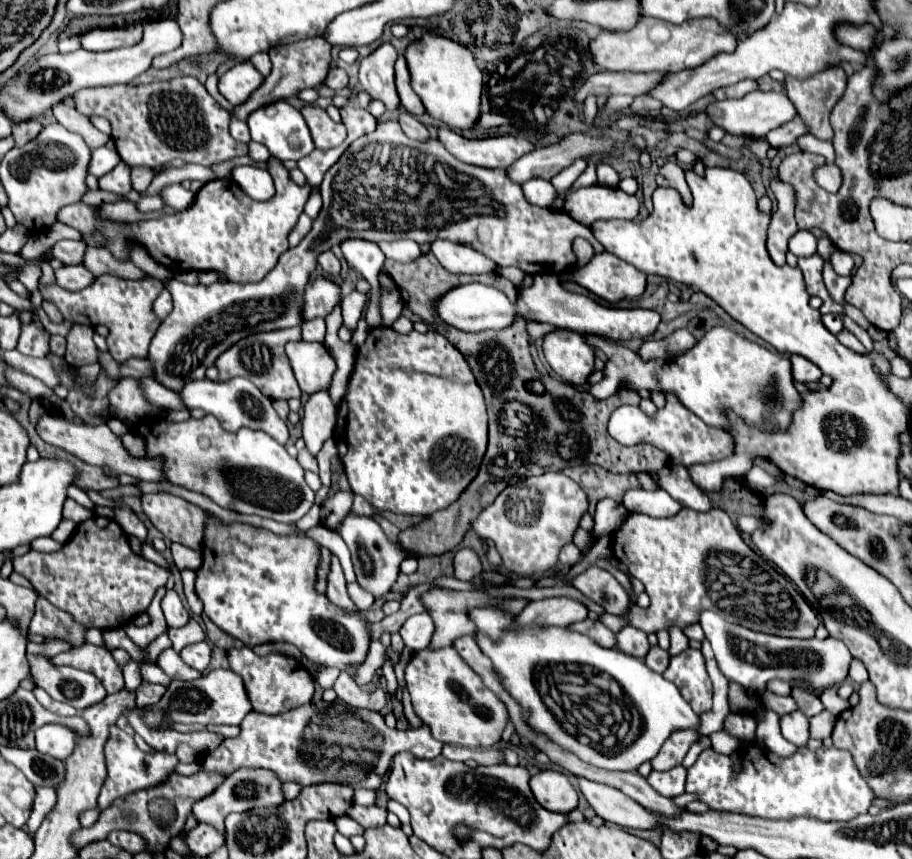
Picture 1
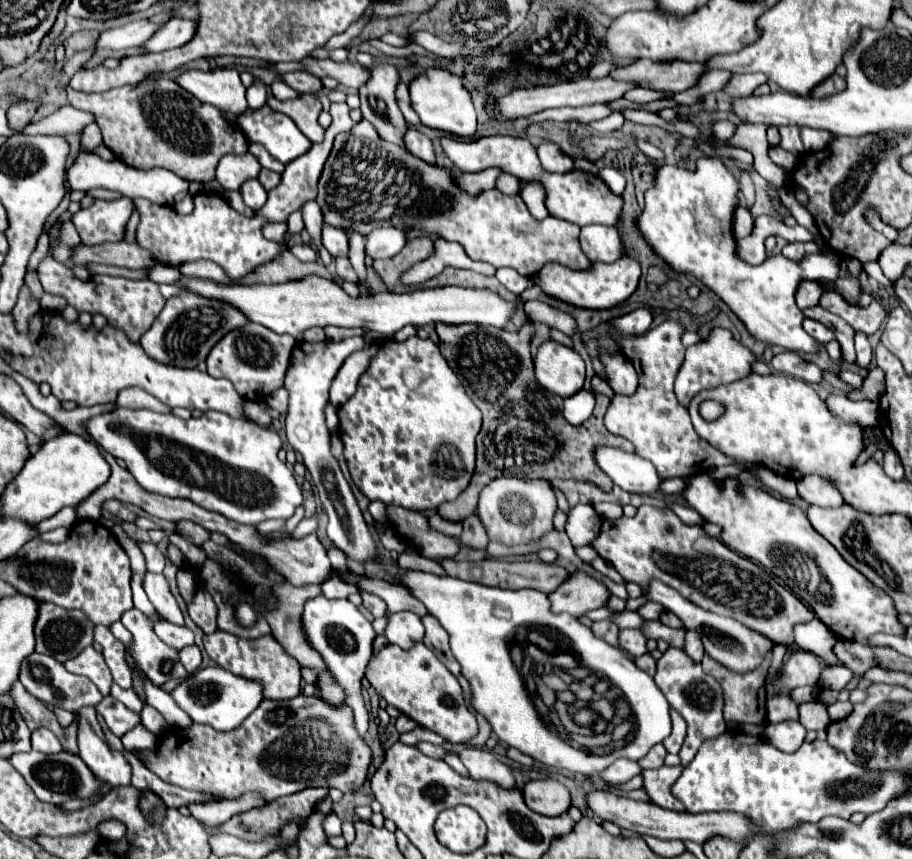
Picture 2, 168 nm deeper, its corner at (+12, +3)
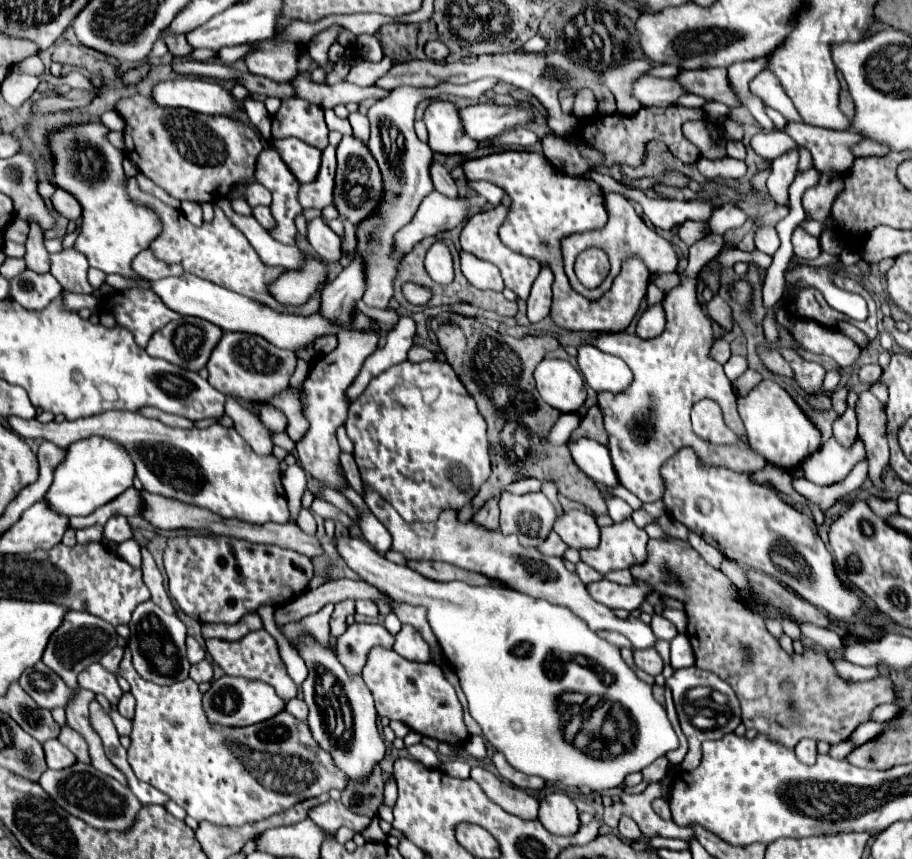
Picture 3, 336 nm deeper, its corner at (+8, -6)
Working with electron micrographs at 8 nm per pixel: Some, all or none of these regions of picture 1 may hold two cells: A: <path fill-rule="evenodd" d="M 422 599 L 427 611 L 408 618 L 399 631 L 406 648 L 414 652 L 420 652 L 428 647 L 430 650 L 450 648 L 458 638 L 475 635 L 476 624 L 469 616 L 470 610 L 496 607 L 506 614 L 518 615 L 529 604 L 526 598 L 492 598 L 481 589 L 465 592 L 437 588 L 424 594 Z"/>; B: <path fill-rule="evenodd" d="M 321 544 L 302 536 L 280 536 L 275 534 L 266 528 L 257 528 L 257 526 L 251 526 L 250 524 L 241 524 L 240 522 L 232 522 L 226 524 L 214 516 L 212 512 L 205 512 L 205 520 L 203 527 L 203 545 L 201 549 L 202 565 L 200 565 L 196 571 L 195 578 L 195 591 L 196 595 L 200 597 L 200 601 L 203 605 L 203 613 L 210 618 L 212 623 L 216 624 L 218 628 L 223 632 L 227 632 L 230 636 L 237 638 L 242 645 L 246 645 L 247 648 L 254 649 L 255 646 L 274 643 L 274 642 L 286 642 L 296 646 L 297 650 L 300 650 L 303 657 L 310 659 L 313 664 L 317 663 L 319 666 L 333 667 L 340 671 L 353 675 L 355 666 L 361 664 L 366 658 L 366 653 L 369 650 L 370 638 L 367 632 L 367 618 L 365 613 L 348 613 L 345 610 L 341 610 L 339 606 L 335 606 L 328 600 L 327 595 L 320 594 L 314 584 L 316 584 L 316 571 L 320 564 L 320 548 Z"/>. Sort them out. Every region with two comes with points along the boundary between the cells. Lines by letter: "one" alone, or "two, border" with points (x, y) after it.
A: two, border (426, 611), (434, 625), (429, 646)
B: one

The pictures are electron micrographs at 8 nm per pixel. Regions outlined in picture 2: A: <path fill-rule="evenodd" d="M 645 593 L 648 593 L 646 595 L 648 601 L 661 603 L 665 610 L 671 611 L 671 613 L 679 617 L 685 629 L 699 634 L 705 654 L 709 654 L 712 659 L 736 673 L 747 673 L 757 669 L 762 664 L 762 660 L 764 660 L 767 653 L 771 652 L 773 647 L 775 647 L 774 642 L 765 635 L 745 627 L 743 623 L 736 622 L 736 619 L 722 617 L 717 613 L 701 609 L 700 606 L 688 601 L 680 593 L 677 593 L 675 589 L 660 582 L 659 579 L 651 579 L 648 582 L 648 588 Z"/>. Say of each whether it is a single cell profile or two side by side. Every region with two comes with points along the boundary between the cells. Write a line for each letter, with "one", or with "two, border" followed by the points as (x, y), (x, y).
A: one

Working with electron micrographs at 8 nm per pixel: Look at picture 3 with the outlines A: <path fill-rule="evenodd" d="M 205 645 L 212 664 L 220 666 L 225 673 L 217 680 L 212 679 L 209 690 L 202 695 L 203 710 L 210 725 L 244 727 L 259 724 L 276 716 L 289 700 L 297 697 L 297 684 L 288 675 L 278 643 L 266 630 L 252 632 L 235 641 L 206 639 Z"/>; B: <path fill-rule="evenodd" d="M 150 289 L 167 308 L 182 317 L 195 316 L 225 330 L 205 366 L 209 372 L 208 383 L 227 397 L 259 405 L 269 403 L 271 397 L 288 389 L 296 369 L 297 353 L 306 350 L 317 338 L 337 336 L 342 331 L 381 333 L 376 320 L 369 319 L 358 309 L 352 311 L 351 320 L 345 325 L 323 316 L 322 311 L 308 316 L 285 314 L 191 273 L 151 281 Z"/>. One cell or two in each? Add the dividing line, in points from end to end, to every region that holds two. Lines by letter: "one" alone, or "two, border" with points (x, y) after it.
A: two, border (225, 675), (229, 674), (264, 681), (285, 703)
B: two, border (225, 331), (234, 330), (253, 333), (278, 347), (291, 349), (296, 353)

